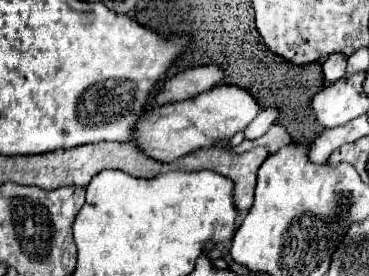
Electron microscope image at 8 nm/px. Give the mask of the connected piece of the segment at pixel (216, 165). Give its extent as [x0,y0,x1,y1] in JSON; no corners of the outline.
[167,147,269,211]

